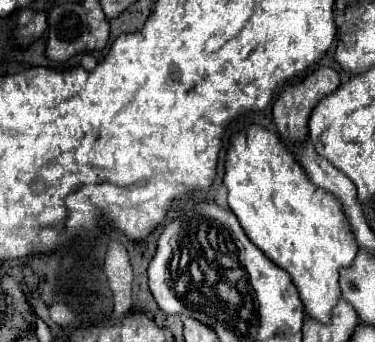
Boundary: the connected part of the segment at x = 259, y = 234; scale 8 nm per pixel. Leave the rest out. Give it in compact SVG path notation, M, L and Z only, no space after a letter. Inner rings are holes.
M249 124L231 136L231 146L225 158L223 184L229 190L229 198L227 198L229 208L237 216L249 240L259 250L263 250L271 262L275 262L277 266L281 266L285 272L291 274L291 280L299 292L305 312L319 322L329 322L331 310L341 296L339 274L343 268L351 266L359 250L339 198L335 198L323 188L317 188L307 178L307 172L299 166L299 162L295 160L287 144L283 144L279 134L269 132L259 124Z

